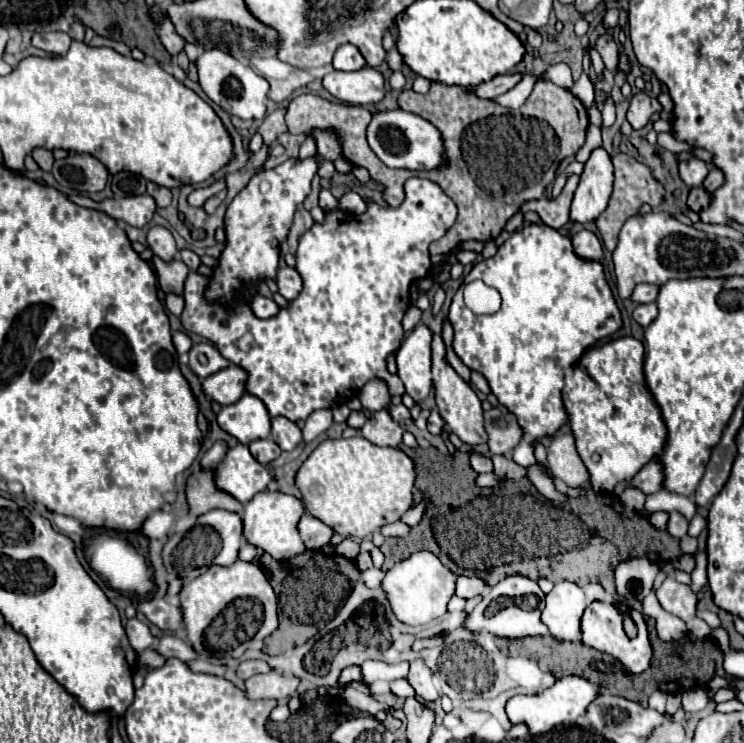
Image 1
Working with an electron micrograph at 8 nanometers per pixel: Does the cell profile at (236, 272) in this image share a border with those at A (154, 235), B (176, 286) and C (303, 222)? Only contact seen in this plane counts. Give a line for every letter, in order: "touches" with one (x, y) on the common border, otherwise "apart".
A: apart
B: apart
C: touches (292, 221)

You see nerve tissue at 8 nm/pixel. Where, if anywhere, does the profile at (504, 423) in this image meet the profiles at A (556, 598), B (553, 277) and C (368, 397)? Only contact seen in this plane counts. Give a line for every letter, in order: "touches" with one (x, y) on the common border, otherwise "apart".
A: apart
B: touches (520, 428)
C: apart

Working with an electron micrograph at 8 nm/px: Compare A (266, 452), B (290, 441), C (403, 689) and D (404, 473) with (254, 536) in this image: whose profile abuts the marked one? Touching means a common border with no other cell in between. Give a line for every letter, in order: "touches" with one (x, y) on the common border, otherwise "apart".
A: apart
B: apart
C: apart
D: touches (302, 504)

